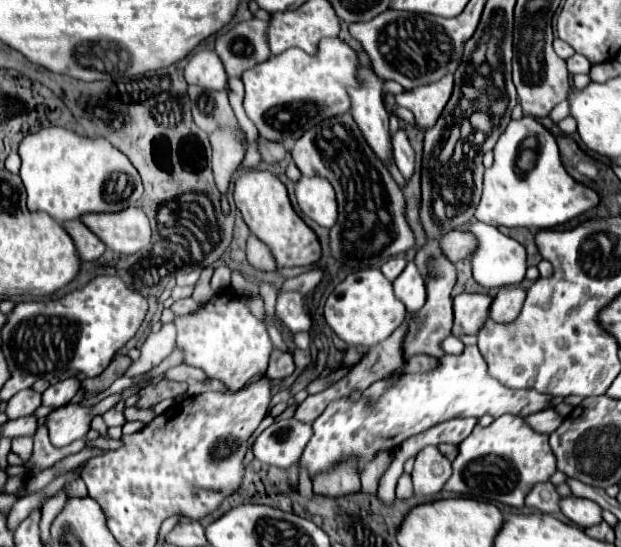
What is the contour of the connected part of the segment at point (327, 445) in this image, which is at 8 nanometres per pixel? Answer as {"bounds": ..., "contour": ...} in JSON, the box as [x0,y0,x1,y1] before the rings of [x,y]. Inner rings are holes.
{"bounds":[286,347,550,489],"contour":[[[466,347],[460,355],[444,355],[438,359],[438,367],[426,373],[402,375],[392,387],[384,389],[378,399],[336,399],[312,421],[312,439],[308,441],[300,461],[286,469],[286,481],[292,489],[298,487],[300,469],[306,469],[310,479],[320,473],[328,473],[332,467],[354,461],[358,473],[370,463],[378,451],[390,451],[400,447],[406,439],[420,435],[422,431],[454,419],[454,417],[482,417],[482,415],[520,415],[526,417],[534,411],[546,409],[550,397],[538,391],[514,391],[502,387],[496,379],[486,375],[486,363],[478,347]]]}

